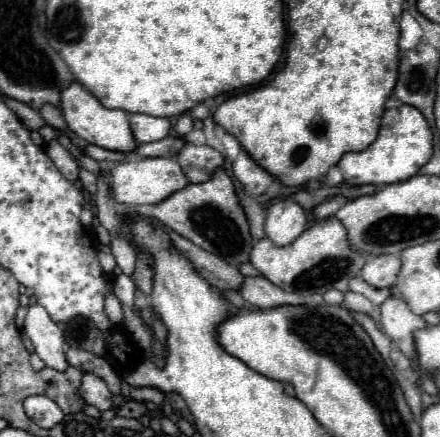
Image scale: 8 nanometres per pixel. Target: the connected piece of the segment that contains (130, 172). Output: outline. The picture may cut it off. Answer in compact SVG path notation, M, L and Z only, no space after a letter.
M137 158L137 160L121 162L121 164L111 166L107 176L109 176L109 184L111 184L115 202L127 204L127 206L157 204L157 202L165 200L169 194L173 194L189 184L175 158Z

